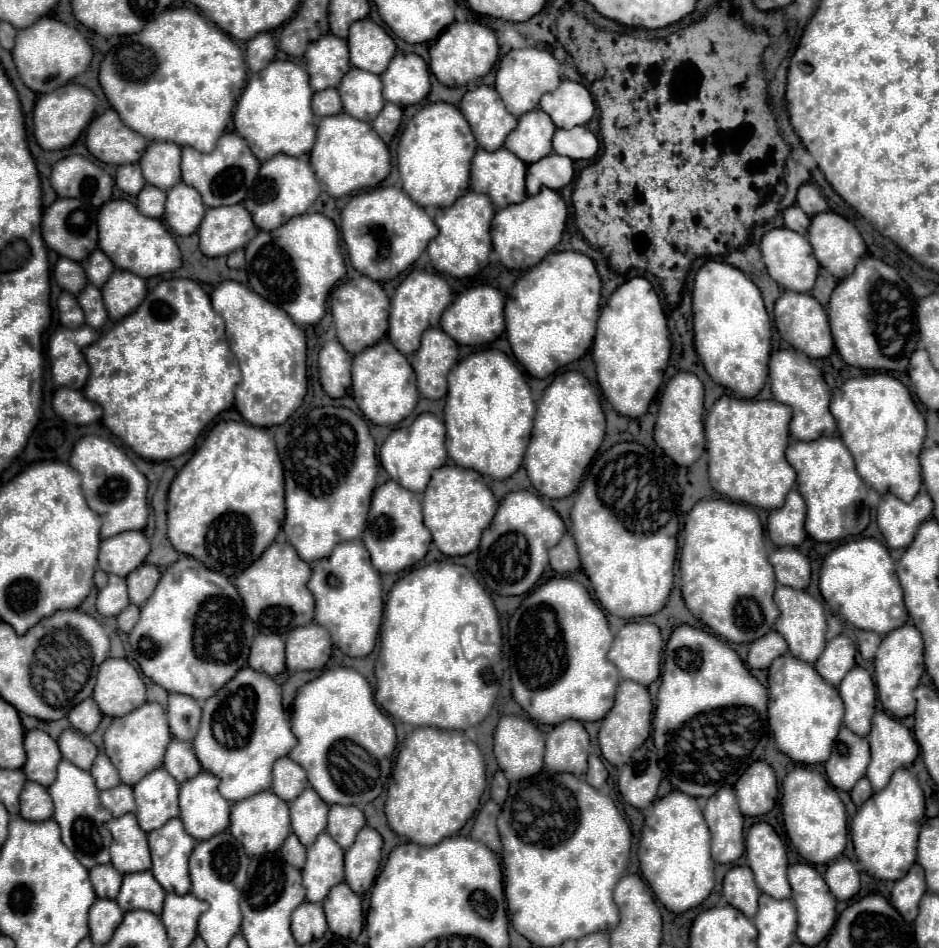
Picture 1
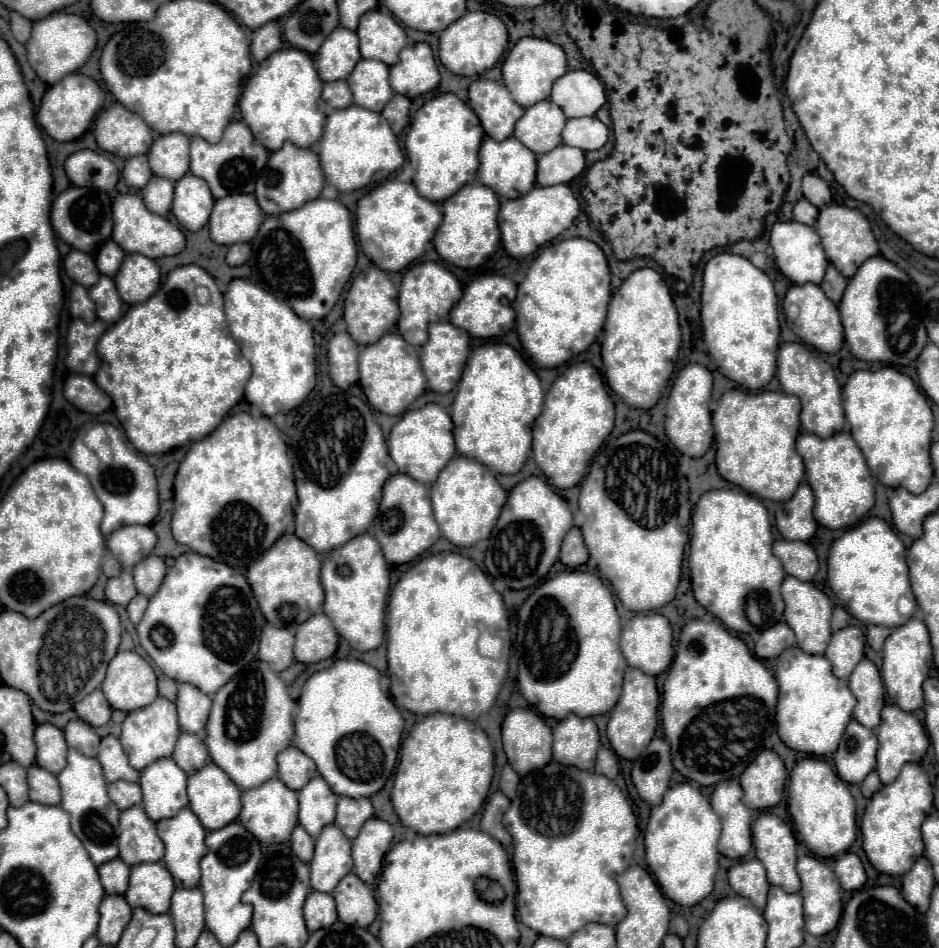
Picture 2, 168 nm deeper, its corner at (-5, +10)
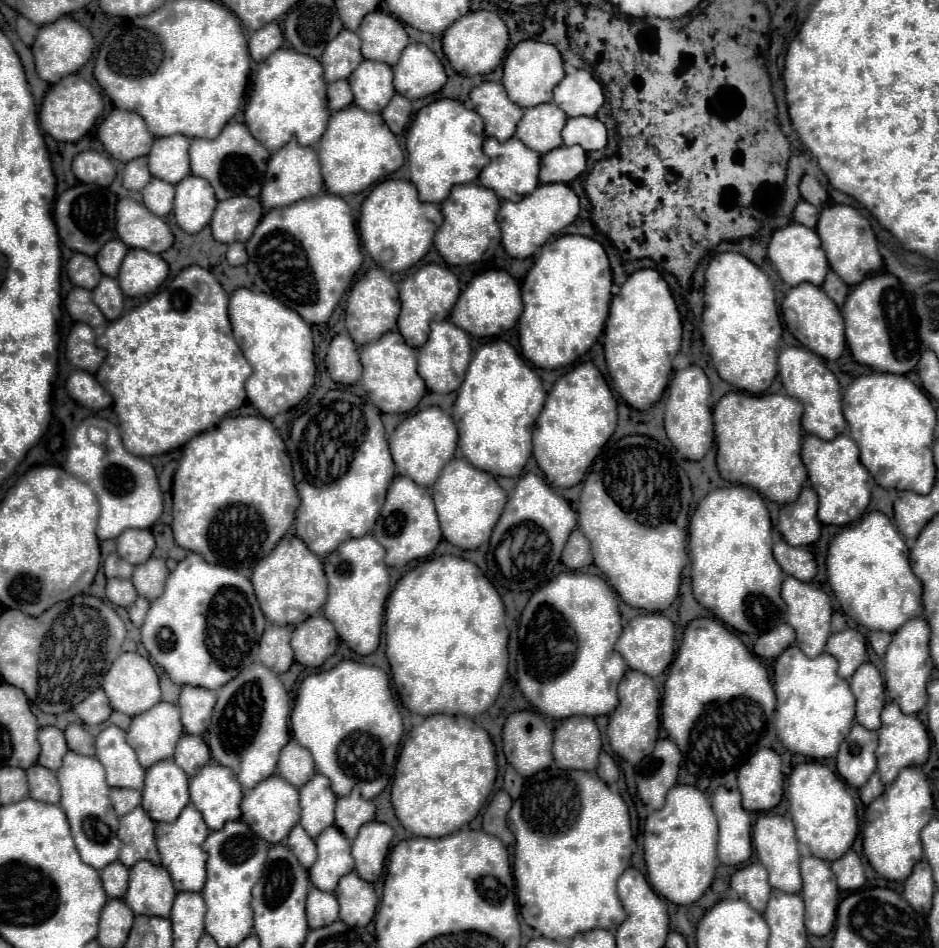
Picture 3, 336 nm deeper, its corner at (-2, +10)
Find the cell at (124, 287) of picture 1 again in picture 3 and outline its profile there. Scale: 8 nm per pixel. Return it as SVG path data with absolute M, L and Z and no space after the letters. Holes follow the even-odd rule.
M130 249L122 261L118 283L124 295L142 297L154 293L168 275L168 265L160 255L152 255L144 249Z

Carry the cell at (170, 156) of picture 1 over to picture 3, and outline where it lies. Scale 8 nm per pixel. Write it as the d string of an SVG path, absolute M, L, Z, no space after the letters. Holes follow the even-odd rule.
M184 135L156 139L148 153L150 173L172 185L182 181L190 173L188 145L190 145L190 139Z

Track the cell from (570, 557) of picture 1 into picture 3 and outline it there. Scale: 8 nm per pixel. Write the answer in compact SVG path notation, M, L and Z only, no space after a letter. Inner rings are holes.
M574 529L566 547L564 547L564 553L562 553L562 563L568 567L568 569L582 569L584 565L588 565L590 561L590 545L588 545L588 539L582 535L580 529Z

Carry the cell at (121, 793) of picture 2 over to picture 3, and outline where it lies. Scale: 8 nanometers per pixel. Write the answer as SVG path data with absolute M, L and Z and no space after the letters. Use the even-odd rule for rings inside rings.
M114 787L114 789L110 789L110 801L112 801L116 815L122 817L124 813L130 813L132 809L136 809L140 805L140 791Z

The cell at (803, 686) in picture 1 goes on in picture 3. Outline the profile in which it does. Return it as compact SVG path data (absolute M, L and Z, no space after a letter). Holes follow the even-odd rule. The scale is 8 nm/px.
M796 645L788 647L774 663L774 691L776 695L776 735L792 753L806 755L810 759L834 757L840 741L846 737L854 721L854 697L846 679L836 675L836 659L822 653L814 659L806 657Z

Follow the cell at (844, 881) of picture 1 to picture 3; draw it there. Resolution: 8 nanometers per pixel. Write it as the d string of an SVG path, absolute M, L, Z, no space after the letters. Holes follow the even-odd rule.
M848 851L844 857L832 863L832 871L836 875L838 887L842 891L856 891L864 885L866 877L862 871L862 863L854 851Z

